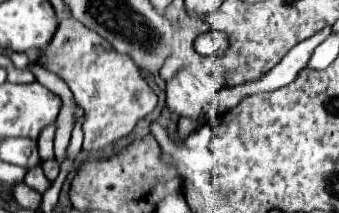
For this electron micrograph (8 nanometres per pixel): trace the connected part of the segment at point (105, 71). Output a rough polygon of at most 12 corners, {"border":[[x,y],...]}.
{"border":[[64,19],[36,63],[72,89],[86,151],[128,135],[156,93],[128,55]]}

